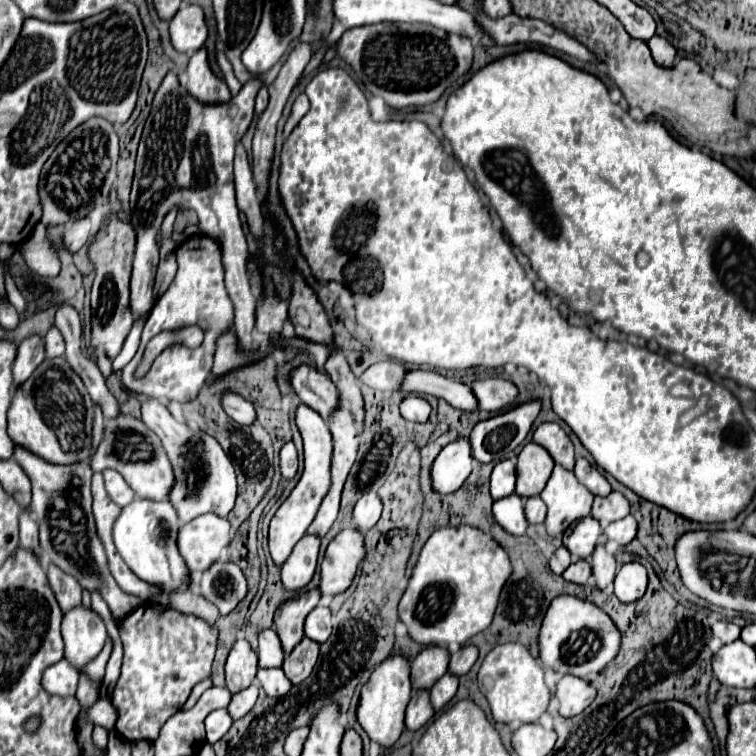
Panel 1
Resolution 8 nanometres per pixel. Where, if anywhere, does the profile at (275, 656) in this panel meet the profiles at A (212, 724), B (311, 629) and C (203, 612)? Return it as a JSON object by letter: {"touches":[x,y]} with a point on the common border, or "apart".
{"A":"apart","B":"apart","C":"apart"}

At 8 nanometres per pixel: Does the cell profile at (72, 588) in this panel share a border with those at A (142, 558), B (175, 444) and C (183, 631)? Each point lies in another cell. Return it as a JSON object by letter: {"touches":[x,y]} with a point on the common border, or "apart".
{"A":"apart","B":"apart","C":"apart"}

